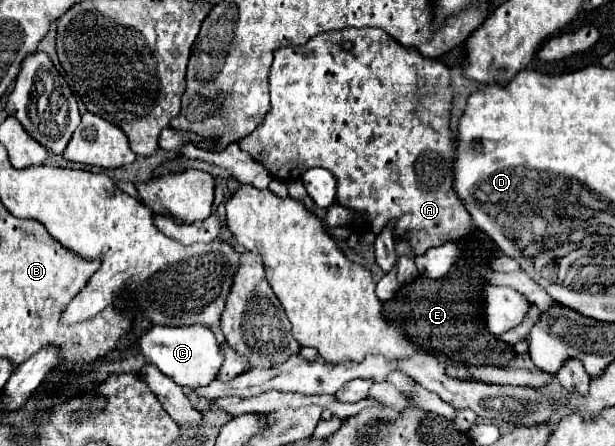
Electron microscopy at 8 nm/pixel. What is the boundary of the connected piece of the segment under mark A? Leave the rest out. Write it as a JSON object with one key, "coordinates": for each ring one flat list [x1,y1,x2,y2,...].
{"coordinates":[[344,29,344,31,332,31,324,35,316,35,310,39,304,47,284,47,278,49,274,55,274,63,270,69,270,111,264,117,262,125,258,125,248,137,244,137,238,145,242,151,252,155,256,161,260,161,274,179,280,179,284,183,296,181,312,167,328,169,338,179,338,193,336,201,344,207,362,211,368,215,366,227,370,227,374,233,380,233,382,227,388,221,396,219,394,235,408,235,416,255,426,253,430,247,438,247,446,241,464,241,468,239,476,227,472,225,472,219,456,193,452,191,452,159,454,159,454,135,448,129,448,117,452,109,452,87,450,87,450,73,444,63,438,59,426,59,416,49,406,49,398,41,392,41,382,29]]}

